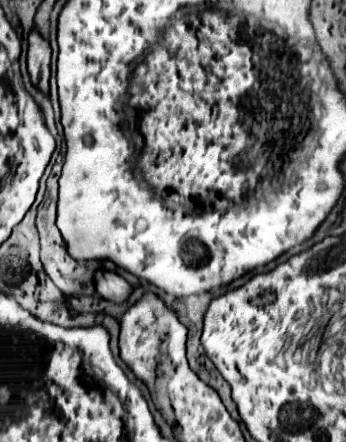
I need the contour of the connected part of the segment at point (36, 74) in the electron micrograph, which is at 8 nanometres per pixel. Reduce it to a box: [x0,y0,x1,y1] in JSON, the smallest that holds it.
[28,30,50,94]

